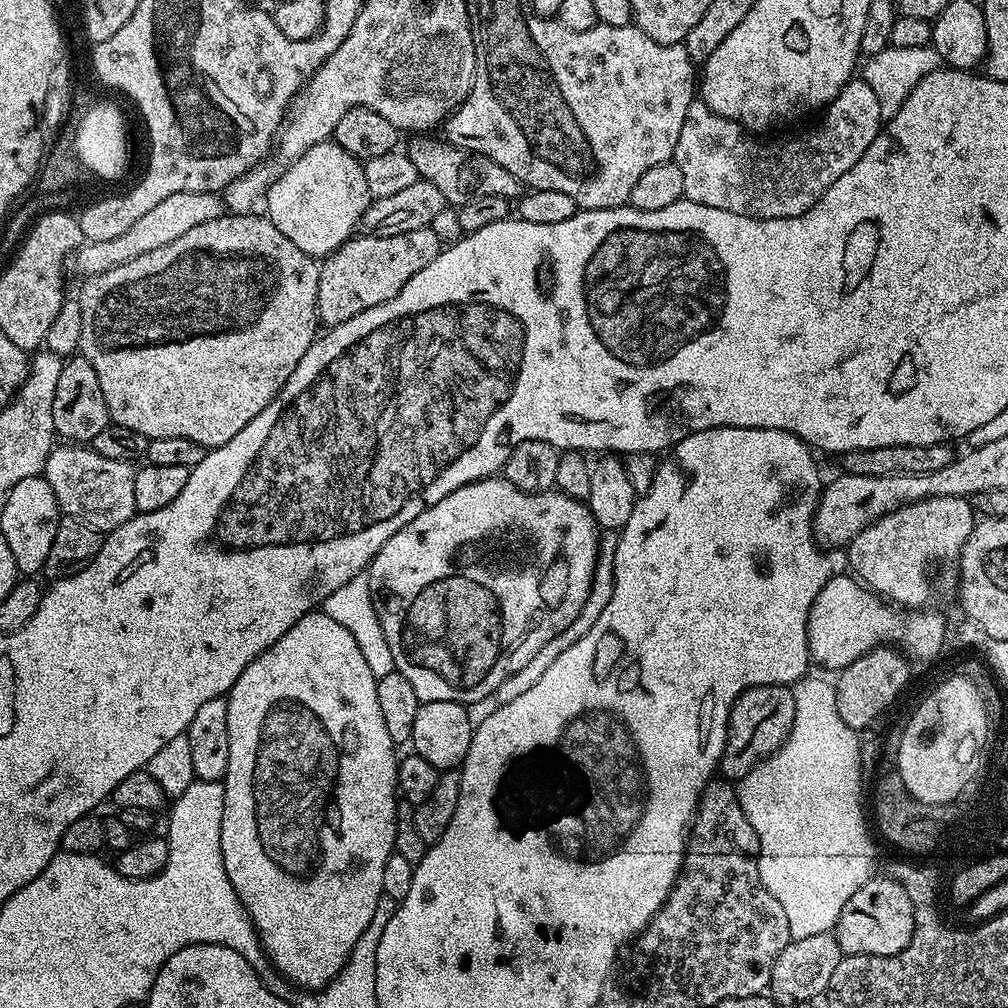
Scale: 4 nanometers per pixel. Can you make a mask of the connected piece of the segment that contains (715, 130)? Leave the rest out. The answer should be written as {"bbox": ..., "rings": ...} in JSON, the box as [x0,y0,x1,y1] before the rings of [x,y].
{"bbox":[674,78,882,220],"rings":[[[863,78],[849,80],[821,116],[820,125],[801,136],[764,140],[768,138],[757,138],[738,122],[714,114],[703,100],[693,100],[686,110],[674,157],[678,170],[682,170],[684,199],[759,220],[806,214],[866,154],[882,130],[878,98]]]}

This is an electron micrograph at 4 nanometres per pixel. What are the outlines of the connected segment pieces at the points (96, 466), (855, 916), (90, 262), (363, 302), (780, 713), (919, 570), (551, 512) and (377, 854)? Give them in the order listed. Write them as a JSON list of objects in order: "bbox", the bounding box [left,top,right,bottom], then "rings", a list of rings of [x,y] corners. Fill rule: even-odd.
[{"bbox":[42,442,137,534],"rings":[[[64,442],[53,447],[42,475],[50,490],[54,490],[61,513],[86,522],[101,534],[114,531],[137,513],[134,506],[136,468],[126,462],[114,462],[114,458],[102,458],[91,446]]]},{"bbox":[834,874,914,956],"rings":[[[887,874],[873,875],[858,890],[854,890],[850,902],[842,906],[834,935],[844,956],[893,956],[910,942],[914,934],[914,905],[906,890]]]},{"bbox":[74,192,225,277],"rings":[[[183,192],[170,194],[170,198],[158,202],[158,206],[150,209],[143,218],[138,218],[126,234],[118,234],[118,238],[109,238],[106,242],[87,241],[80,245],[74,253],[74,264],[81,272],[81,277],[106,274],[106,270],[114,270],[114,266],[122,266],[122,262],[130,262],[138,258],[138,254],[150,254],[150,250],[159,250],[166,242],[174,242],[182,238],[186,230],[194,230],[194,226],[202,226],[202,222],[214,222],[214,218],[225,215],[224,201],[214,192]]]},{"bbox":[316,226,441,326],"rings":[[[430,226],[393,236],[353,235],[338,251],[323,257],[320,264],[316,299],[319,323],[324,326],[341,324],[354,318],[354,314],[362,314],[362,310],[370,310],[370,306],[390,302],[390,298],[397,296],[418,270],[434,262],[441,250],[438,234],[434,234]]]},{"bbox":[718,684,794,782],"rings":[[[786,684],[747,688],[730,710],[726,746],[718,765],[723,779],[738,782],[783,746],[794,722],[794,694]]]},{"bbox":[846,496,974,610],"rings":[[[931,496],[913,504],[903,504],[893,512],[887,512],[878,521],[867,524],[846,546],[848,567],[861,585],[867,586],[877,596],[908,610],[920,610],[932,596],[932,584],[928,581],[928,567],[944,564],[959,557],[966,538],[970,538],[974,523],[974,504],[966,496]]]},{"bbox":[366,478,602,705],"rings":[[[489,478],[475,480],[446,494],[442,502],[425,508],[418,518],[414,518],[414,522],[402,526],[402,530],[386,541],[382,550],[378,550],[366,569],[374,610],[378,614],[378,622],[382,622],[382,634],[386,634],[386,642],[390,642],[390,654],[394,654],[396,671],[410,681],[414,694],[418,694],[421,702],[458,702],[467,705],[493,695],[496,688],[510,678],[510,674],[518,674],[518,670],[522,670],[522,666],[526,666],[526,662],[530,662],[530,658],[534,658],[534,654],[538,654],[538,650],[542,650],[550,638],[562,634],[562,630],[574,622],[592,589],[594,570],[602,551],[600,536],[601,529],[597,527],[587,503],[575,500],[564,492],[524,492],[509,480]]]},{"bbox":[222,610,398,990],"rings":[[[313,610],[304,615],[298,622],[294,622],[294,626],[290,626],[290,630],[286,630],[286,634],[282,634],[282,638],[278,638],[278,642],[274,642],[274,646],[270,646],[265,652],[258,654],[258,658],[254,658],[254,662],[250,662],[250,666],[246,666],[246,670],[242,670],[242,674],[238,674],[238,682],[234,682],[234,686],[226,697],[228,702],[226,726],[230,734],[230,762],[226,766],[226,774],[222,781],[224,785],[222,862],[226,866],[226,878],[230,878],[230,886],[234,886],[242,906],[248,911],[248,917],[252,920],[252,925],[256,928],[257,934],[260,935],[260,946],[264,949],[265,956],[270,958],[271,967],[283,976],[289,985],[295,986],[297,984],[297,989],[300,990],[322,990],[343,970],[344,964],[348,961],[348,955],[354,950],[358,938],[362,938],[366,934],[366,926],[370,926],[370,922],[374,918],[374,910],[378,910],[378,902],[380,897],[384,895],[382,890],[382,869],[386,867],[386,858],[390,858],[390,854],[394,851],[394,838],[396,837],[396,805],[398,803],[396,765],[398,763],[398,748],[397,745],[392,743],[390,734],[386,730],[386,721],[382,719],[382,709],[378,707],[377,679],[374,674],[370,674],[370,666],[367,664],[366,658],[362,658],[362,650],[358,650],[358,642],[354,642],[350,630],[346,630],[346,626],[340,625],[339,622],[334,622],[334,618],[327,616],[323,610]]]}]

